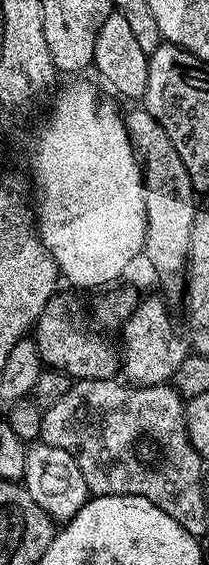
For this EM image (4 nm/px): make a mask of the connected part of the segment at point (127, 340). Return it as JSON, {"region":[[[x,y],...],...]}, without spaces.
{"region":[[[141,298],[132,316],[122,325],[123,331],[124,347],[119,348],[119,374],[133,387],[157,387],[159,383],[168,383],[183,359],[190,354],[190,348],[184,344],[183,337],[176,332],[168,316],[167,305],[160,299]]]}

